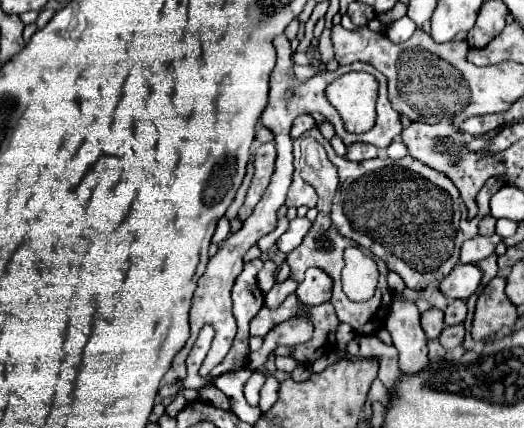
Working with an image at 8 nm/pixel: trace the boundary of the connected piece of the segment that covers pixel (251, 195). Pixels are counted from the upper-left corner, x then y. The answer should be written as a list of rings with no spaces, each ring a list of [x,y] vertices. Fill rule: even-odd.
[[[267,142],[267,144],[259,144],[257,150],[255,150],[255,174],[253,174],[253,180],[251,180],[251,186],[247,190],[247,198],[245,198],[245,204],[241,206],[239,210],[239,218],[245,220],[255,204],[261,200],[265,188],[269,186],[269,178],[275,170],[275,144],[273,142]]]

